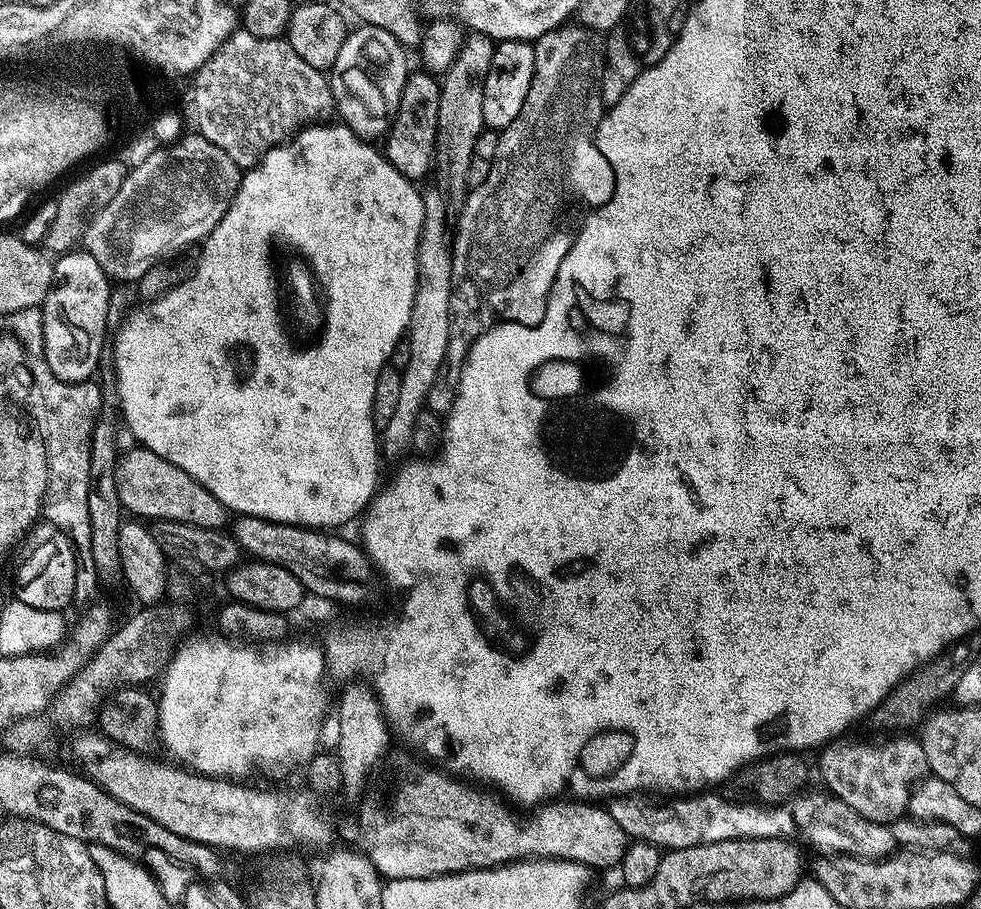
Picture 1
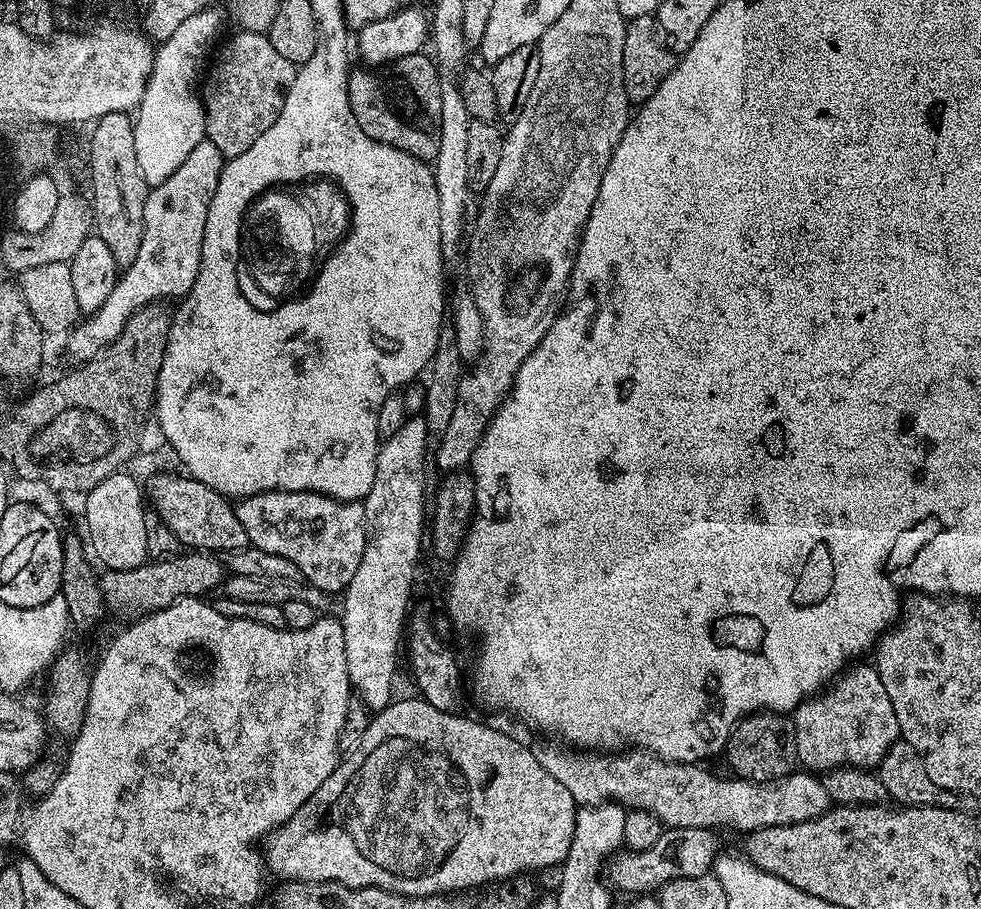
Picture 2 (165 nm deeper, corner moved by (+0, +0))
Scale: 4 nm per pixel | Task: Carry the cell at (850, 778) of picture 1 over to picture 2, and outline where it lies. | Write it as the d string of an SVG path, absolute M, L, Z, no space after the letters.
M853 663L827 685L826 690L809 696L808 699L802 701L795 712L791 713L798 742L797 761L813 774L823 774L829 772L831 768L845 766L875 769L890 750L890 746L894 746L897 740L901 739L898 714L894 714L894 706L886 694L886 686L882 686L882 678L878 670L871 663L864 663Z

